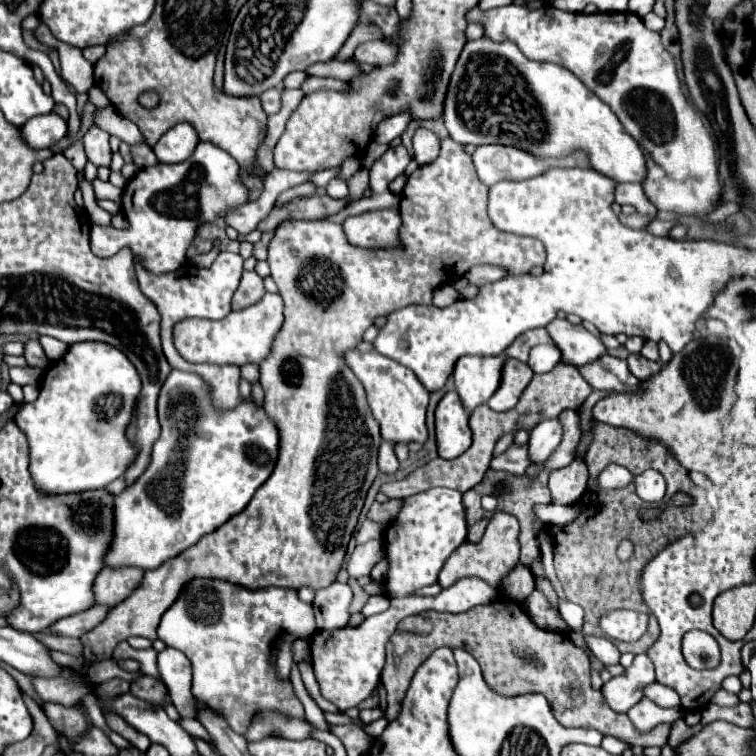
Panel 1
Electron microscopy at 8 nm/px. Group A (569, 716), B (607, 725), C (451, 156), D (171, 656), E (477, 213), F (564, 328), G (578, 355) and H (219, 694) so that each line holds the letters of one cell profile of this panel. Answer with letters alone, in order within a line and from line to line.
A B
C E
D
F G
H

